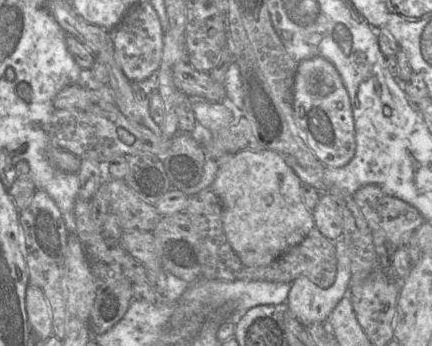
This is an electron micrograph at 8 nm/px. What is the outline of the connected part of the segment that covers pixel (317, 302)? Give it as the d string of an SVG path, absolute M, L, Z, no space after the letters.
M342 238L333 243L337 268L335 281L329 288L322 289L305 276L296 278L291 284L285 307L304 327L327 322L333 309L348 294L349 251Z

